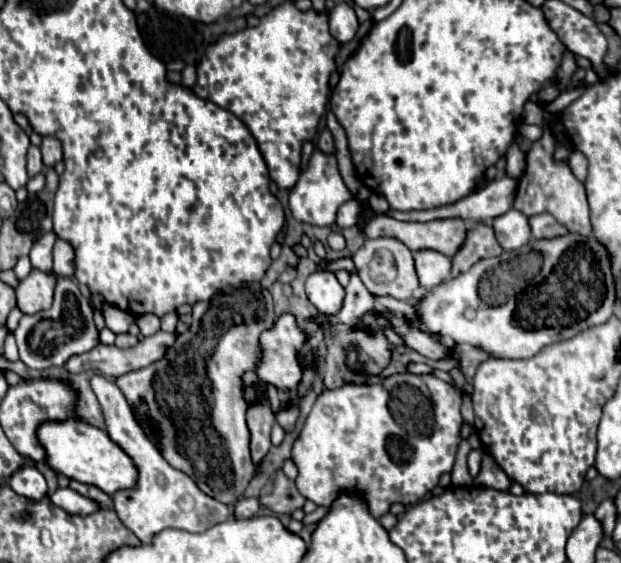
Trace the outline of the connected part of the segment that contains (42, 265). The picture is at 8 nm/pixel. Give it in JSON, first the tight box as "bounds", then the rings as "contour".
{"bounds":[29,233,55,273],"contour":[[[45,233],[39,241],[35,241],[35,245],[29,253],[33,269],[51,273],[51,245],[53,243],[55,243],[55,233]]]}

